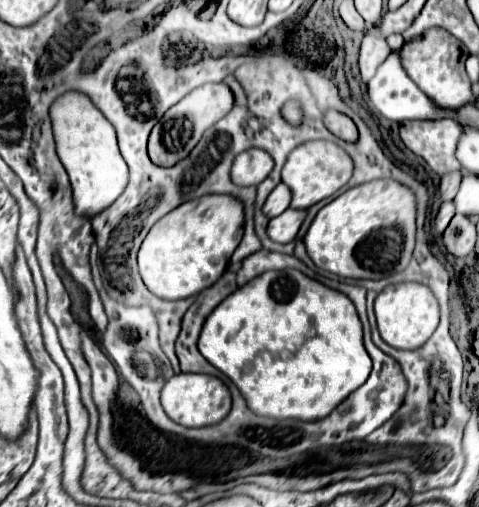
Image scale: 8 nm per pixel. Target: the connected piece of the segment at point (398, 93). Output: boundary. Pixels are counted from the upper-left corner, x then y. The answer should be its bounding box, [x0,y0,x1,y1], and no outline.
[368,52,458,122]

